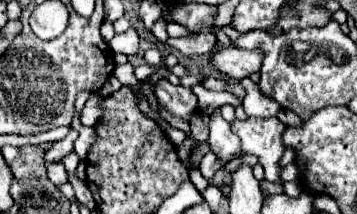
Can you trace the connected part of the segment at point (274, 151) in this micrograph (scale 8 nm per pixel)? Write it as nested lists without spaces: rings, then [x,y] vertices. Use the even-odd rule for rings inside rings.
[[[248,117],[246,121],[234,121],[232,131],[242,141],[242,151],[256,155],[258,163],[266,171],[266,181],[280,183],[284,187],[284,193],[290,197],[298,197],[302,192],[300,183],[294,181],[282,181],[280,177],[280,159],[286,151],[286,145],[282,143],[282,135],[286,131],[286,125],[278,117],[270,119],[258,119]]]

